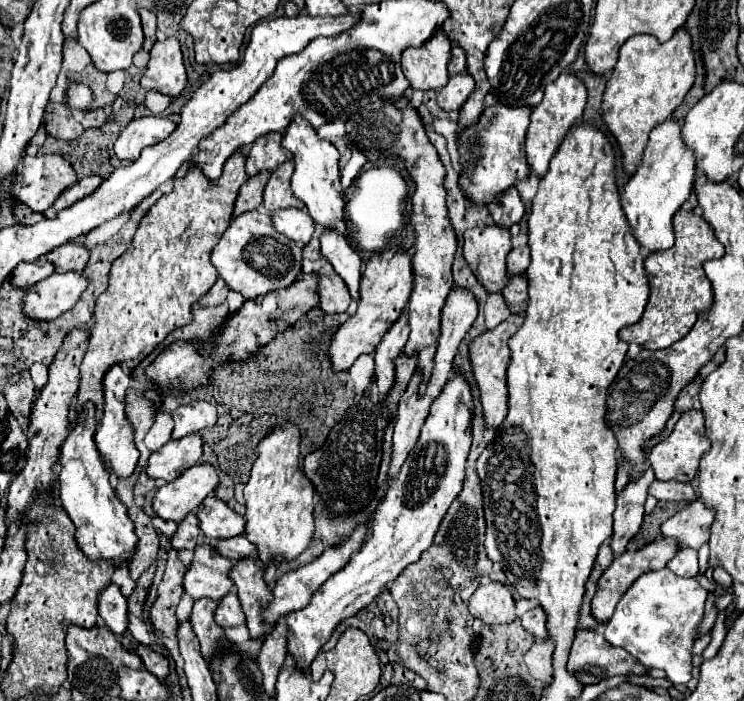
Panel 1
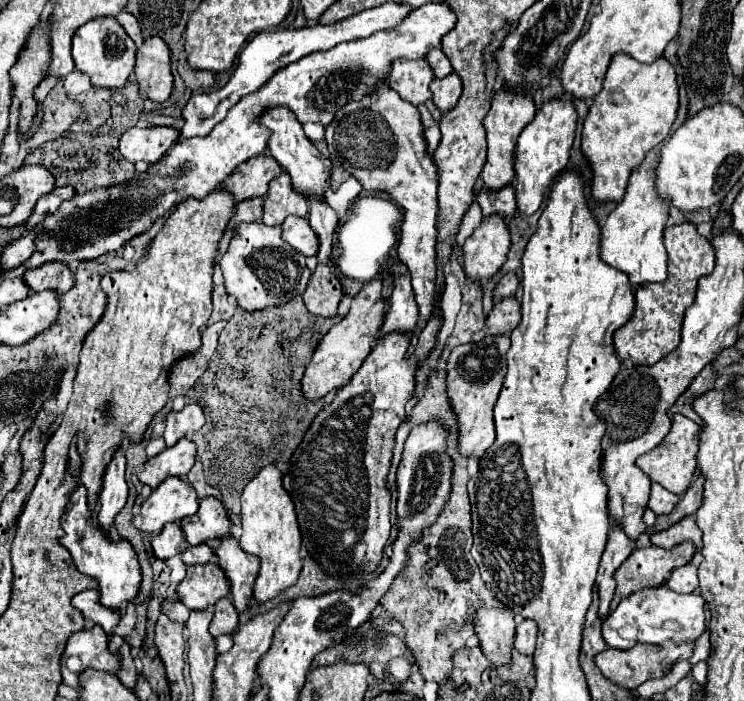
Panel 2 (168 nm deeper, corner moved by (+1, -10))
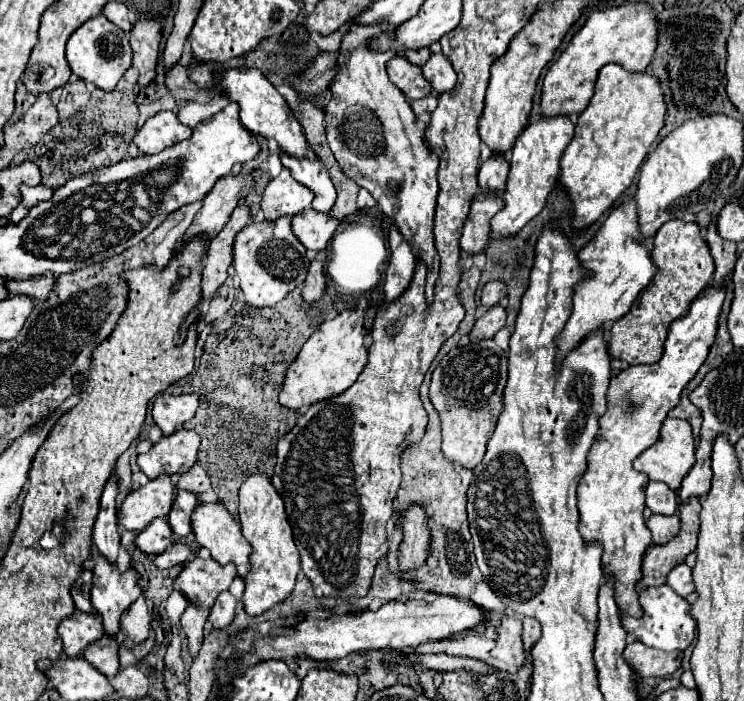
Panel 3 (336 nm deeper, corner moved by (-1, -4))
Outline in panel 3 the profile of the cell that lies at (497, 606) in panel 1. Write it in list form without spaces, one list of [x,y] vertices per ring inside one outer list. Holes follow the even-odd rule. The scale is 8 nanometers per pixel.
[[[506,617],[500,623],[498,639],[490,655],[500,667],[516,669],[526,663],[526,651],[522,645],[522,621]]]

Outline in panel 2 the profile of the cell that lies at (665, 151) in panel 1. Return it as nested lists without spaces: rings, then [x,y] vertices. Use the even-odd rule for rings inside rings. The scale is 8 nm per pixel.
[[[640,165],[632,171],[624,199],[606,219],[602,227],[602,259],[612,267],[628,273],[630,283],[636,287],[646,281],[662,283],[666,279],[666,247],[664,227],[668,221],[670,203],[656,191],[656,165]]]

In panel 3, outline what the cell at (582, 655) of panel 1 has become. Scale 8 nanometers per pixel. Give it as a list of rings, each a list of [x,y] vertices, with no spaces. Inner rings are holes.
[[[632,641],[624,649],[624,661],[632,665],[632,669],[642,677],[670,677],[682,667],[682,651],[658,651],[652,647],[642,645],[640,641]]]

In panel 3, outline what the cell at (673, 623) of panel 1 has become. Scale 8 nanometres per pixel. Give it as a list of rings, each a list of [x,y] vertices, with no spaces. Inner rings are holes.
[[[668,585],[648,587],[640,593],[640,605],[644,609],[644,615],[640,619],[622,615],[624,629],[638,641],[660,651],[684,651],[694,641],[696,621],[688,613],[688,601],[682,599],[678,593],[674,593],[674,589],[670,589]]]

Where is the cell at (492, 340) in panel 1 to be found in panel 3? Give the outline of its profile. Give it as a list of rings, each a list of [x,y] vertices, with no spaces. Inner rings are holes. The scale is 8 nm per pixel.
[[[492,341],[470,343],[452,349],[432,373],[430,401],[442,421],[442,453],[452,463],[464,469],[474,469],[496,429],[496,421],[504,409],[502,391],[508,379],[508,359],[504,351]]]

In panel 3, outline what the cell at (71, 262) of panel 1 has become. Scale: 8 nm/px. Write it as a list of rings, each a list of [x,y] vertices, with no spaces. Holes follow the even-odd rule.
[[[46,273],[40,277],[32,277],[28,281],[8,281],[4,287],[8,295],[28,295],[32,299],[44,301],[52,291],[52,285],[54,285],[54,277],[52,273]]]

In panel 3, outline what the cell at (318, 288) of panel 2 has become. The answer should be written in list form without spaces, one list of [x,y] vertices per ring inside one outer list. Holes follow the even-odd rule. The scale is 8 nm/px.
[[[320,251],[316,255],[316,259],[310,263],[308,269],[308,277],[304,281],[304,289],[302,289],[302,297],[306,303],[314,303],[318,301],[324,291],[326,291],[326,283],[324,283],[324,265],[326,265],[326,253]]]

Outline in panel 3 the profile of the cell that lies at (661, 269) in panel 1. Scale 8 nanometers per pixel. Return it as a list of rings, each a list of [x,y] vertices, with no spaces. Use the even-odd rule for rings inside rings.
[[[668,221],[668,225],[662,225],[658,229],[658,233],[654,235],[654,249],[652,249],[652,261],[658,267],[658,273],[652,277],[652,281],[648,283],[646,289],[640,291],[640,295],[636,297],[632,309],[618,319],[612,329],[610,329],[610,345],[608,345],[608,353],[612,359],[620,359],[626,361],[628,365],[640,365],[640,363],[656,363],[662,357],[664,351],[664,341],[668,337],[668,329],[670,323],[674,319],[680,319],[688,313],[690,303],[710,285],[712,273],[714,273],[714,259],[710,255],[710,249],[706,245],[706,241],[702,239],[702,231],[696,223],[692,221]]]

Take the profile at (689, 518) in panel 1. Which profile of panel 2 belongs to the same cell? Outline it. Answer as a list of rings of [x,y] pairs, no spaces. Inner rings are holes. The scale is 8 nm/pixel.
[[[686,517],[686,519],[678,521],[674,527],[666,529],[666,531],[654,533],[650,537],[650,541],[658,547],[664,547],[664,549],[672,549],[672,547],[676,547],[684,541],[694,541],[696,553],[690,563],[694,563],[694,566],[698,567],[704,559],[702,557],[702,531],[700,531],[700,527],[696,525],[696,521],[692,517]]]

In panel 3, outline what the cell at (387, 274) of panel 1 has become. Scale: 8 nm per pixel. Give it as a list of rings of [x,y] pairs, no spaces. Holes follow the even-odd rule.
[[[358,305],[354,309],[338,313],[334,319],[322,323],[314,331],[314,335],[304,343],[304,347],[300,349],[300,353],[286,371],[284,383],[278,393],[278,401],[282,407],[300,411],[302,405],[308,407],[312,403],[336,397],[344,393],[350,385],[354,385],[354,381],[358,379],[368,361],[368,351],[364,347],[366,329],[362,323],[364,323],[364,305]]]

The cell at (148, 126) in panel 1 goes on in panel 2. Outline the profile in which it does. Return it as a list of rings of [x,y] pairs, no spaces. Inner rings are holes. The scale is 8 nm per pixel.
[[[132,127],[120,139],[120,155],[134,165],[150,165],[160,161],[176,139],[178,131],[172,127]]]

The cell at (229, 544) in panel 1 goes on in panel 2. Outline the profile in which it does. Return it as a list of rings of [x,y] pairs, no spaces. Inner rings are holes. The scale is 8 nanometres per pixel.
[[[202,543],[202,545],[196,545],[196,547],[188,547],[188,551],[184,551],[182,555],[182,561],[186,565],[196,565],[196,563],[210,563],[210,561],[216,561],[216,553],[214,553],[214,547],[210,547],[208,543]]]

